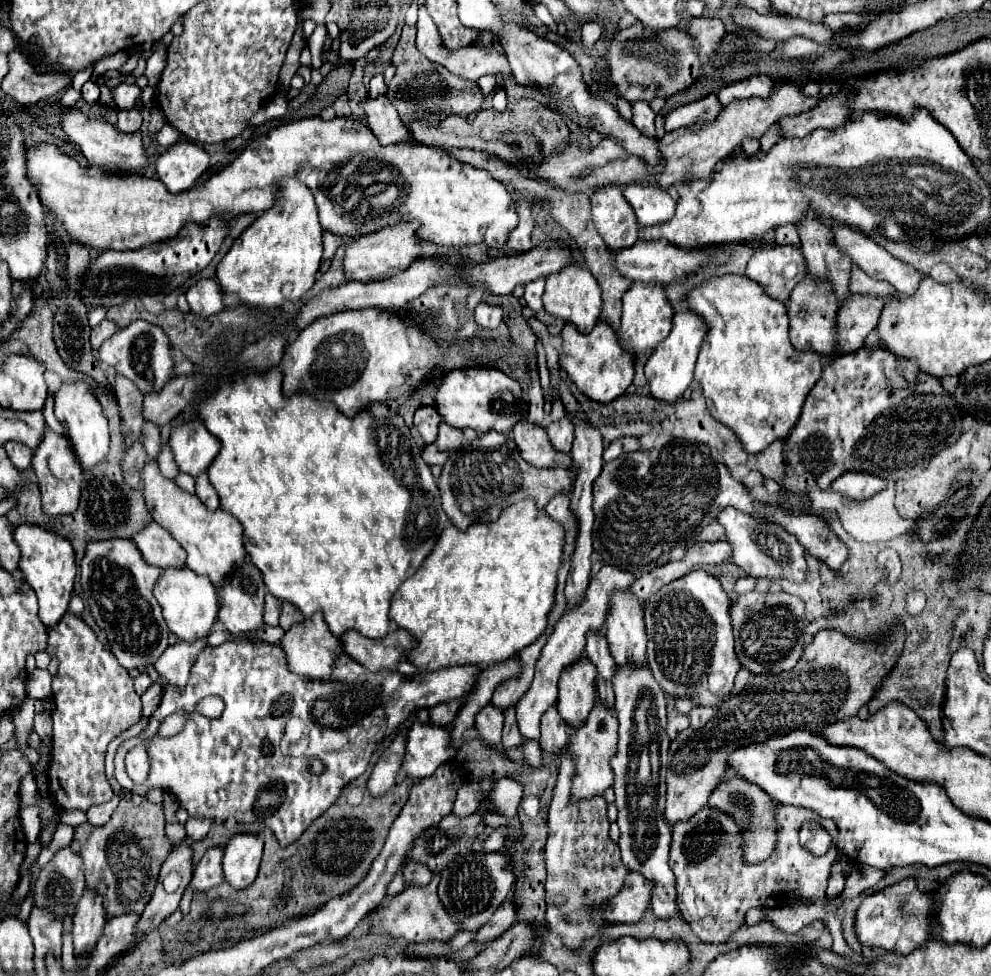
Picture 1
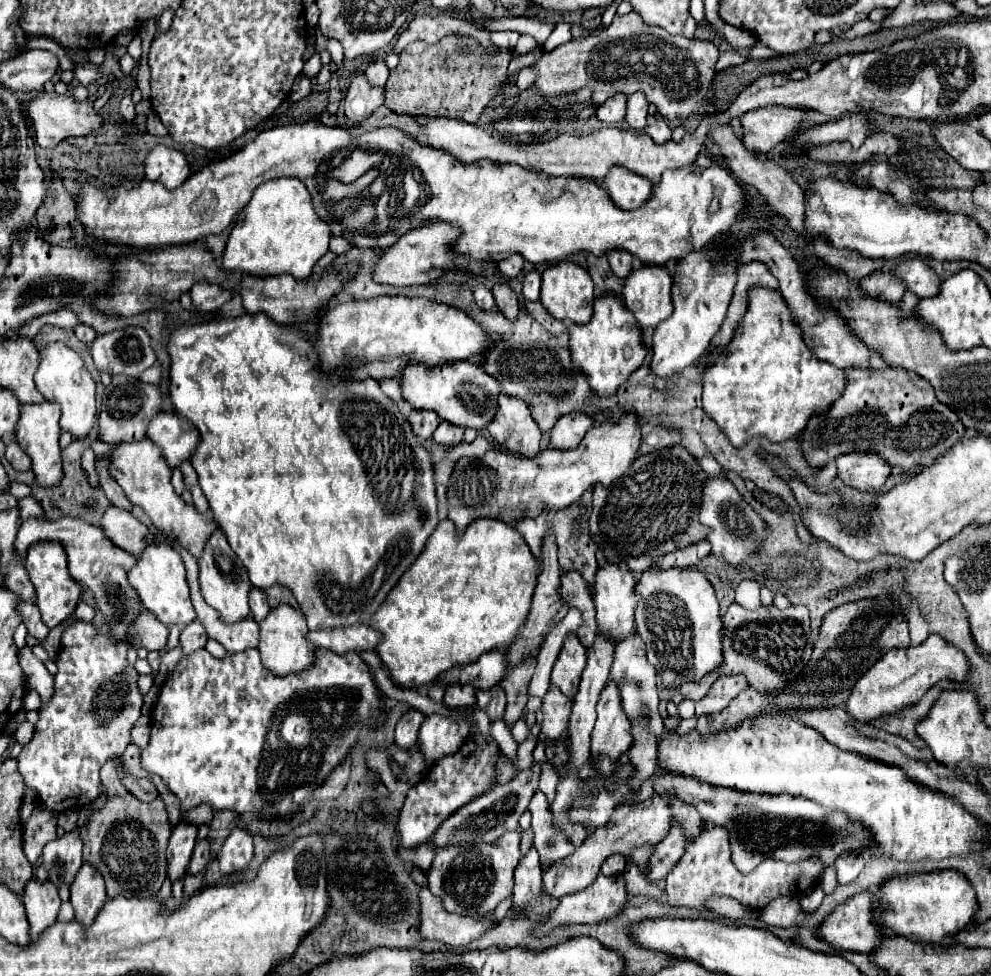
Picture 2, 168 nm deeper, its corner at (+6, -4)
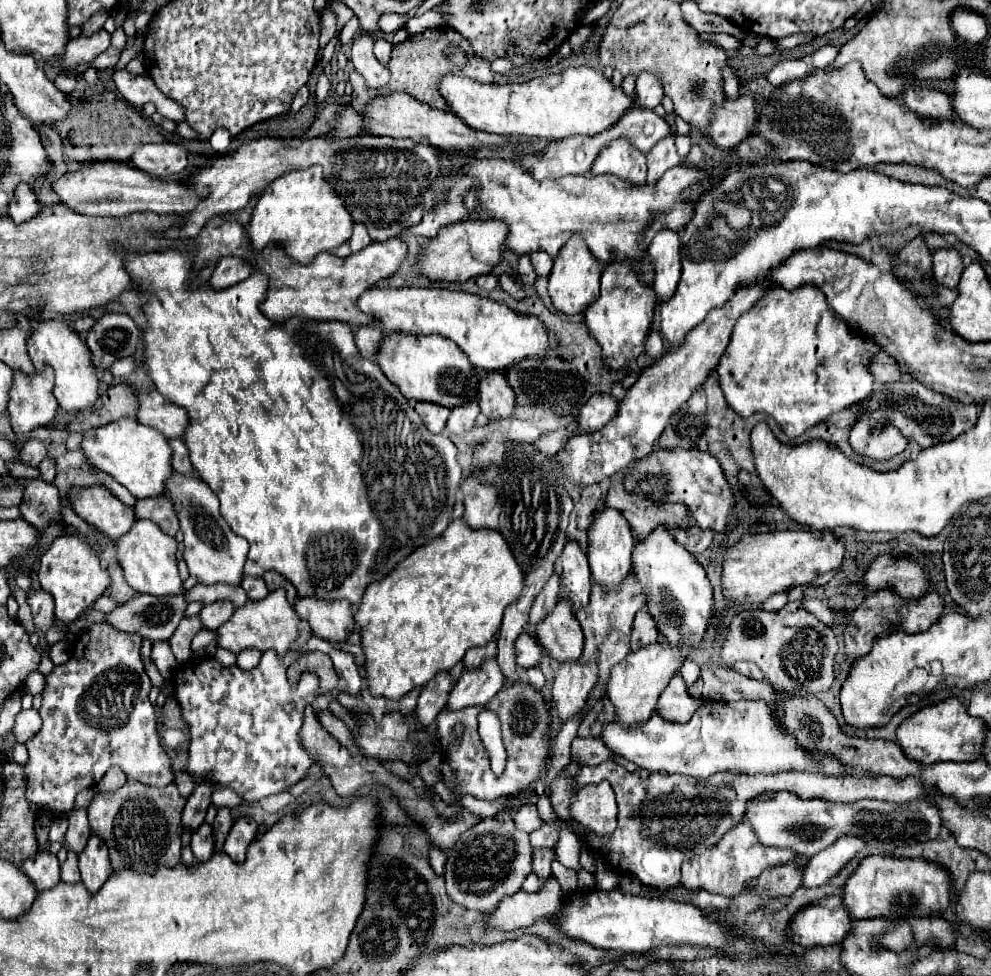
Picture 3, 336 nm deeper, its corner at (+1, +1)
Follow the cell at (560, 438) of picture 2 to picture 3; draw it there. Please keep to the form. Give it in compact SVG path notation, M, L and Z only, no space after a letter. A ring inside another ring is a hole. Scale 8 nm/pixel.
M593 394L591 400L583 406L583 412L579 414L577 424L585 432L597 432L607 422L611 422L617 412L619 412L619 400L615 400L609 394Z

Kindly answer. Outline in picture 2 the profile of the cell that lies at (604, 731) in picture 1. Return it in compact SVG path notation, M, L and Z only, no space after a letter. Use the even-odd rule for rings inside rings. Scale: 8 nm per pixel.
M608 683L600 693L596 711L598 711L598 721L592 731L590 753L594 759L608 757L610 761L616 763L620 755L628 749L632 739L628 735L630 725L626 715L622 713L618 687L614 683Z

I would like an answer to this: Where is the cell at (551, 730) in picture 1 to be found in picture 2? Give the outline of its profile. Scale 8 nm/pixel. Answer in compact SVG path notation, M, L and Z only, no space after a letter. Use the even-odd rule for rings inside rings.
M550 687L546 697L542 699L540 709L542 709L542 717L544 717L540 735L542 735L542 739L554 743L566 733L572 701L568 697L564 697L562 693L558 693L558 689Z

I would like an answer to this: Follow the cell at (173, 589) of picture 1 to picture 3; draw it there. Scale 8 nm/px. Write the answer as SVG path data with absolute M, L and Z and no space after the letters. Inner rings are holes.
M137 518L135 524L131 526L131 532L127 532L119 540L115 540L115 550L117 550L117 560L125 572L127 584L133 590L137 590L139 594L163 596L167 592L181 590L183 582L179 578L179 570L177 570L177 562L175 562L177 542L175 542L175 538L161 532L159 526L153 524L151 520Z

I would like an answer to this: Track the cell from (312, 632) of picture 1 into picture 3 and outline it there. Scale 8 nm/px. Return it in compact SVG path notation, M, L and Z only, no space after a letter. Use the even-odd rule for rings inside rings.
M277 588L275 592L269 592L269 596L265 596L263 600L247 600L243 608L235 610L231 620L215 630L215 634L217 646L233 654L239 654L245 648L257 648L261 652L275 650L277 654L285 654L291 648L299 648L311 636L311 628L307 622L299 620L295 608L285 598L285 590ZM301 636L305 636L305 640Z

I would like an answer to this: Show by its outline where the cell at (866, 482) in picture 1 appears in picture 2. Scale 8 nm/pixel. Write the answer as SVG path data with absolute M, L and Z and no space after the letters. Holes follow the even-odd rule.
M842 455L836 459L836 467L840 481L862 493L880 491L892 473L886 461L878 461L878 457L862 457L862 455Z

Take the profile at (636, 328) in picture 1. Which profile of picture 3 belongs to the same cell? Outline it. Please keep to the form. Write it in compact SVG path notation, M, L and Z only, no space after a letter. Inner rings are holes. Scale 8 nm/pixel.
M665 228L651 240L647 250L653 266L655 266L655 282L653 288L659 300L667 300L677 288L681 278L681 242L679 234Z

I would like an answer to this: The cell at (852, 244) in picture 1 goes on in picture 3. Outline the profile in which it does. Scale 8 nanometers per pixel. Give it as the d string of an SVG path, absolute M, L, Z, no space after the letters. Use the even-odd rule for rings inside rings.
M945 248L933 252L933 276L941 286L955 288L963 274L963 258L957 250Z

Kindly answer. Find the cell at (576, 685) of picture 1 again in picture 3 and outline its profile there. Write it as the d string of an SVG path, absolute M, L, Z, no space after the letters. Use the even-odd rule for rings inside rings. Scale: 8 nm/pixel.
M557 598L553 610L537 624L535 634L553 660L579 660L583 650L583 632L571 610L569 600Z

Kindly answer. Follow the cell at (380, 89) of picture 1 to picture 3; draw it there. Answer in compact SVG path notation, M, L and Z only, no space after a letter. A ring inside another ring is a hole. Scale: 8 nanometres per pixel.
M377 38L375 40L375 56L381 64L387 64L389 62L389 56L391 56L391 50L393 50L393 44L385 38Z

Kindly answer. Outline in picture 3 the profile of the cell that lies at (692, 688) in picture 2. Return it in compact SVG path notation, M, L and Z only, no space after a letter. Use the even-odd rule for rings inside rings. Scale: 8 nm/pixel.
M789 602L779 612L757 608L735 616L723 642L721 662L731 666L739 660L753 660L773 686L795 696L817 696L819 692L829 690L835 680L837 654L839 644L833 630L807 612L801 602Z

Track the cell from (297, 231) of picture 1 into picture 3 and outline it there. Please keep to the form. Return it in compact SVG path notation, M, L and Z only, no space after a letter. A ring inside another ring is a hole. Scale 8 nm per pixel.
M311 166L287 172L265 188L257 200L247 232L255 250L263 250L267 244L277 242L289 256L309 264L319 252L333 252L351 238L353 216L335 188L323 178L321 168Z

